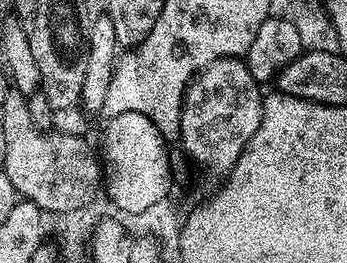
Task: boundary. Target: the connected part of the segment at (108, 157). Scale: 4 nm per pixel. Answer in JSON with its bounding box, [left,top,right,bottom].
[100,112,172,215]

